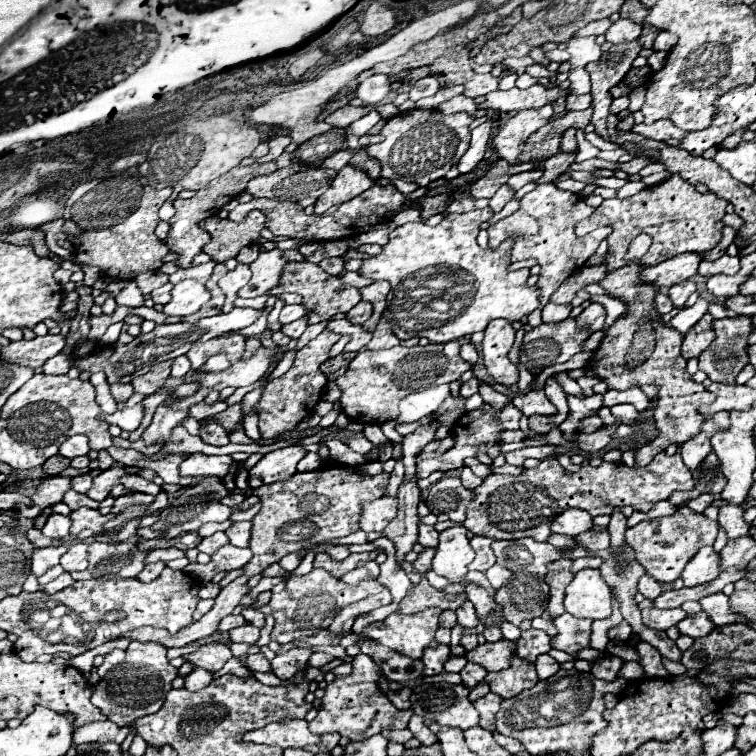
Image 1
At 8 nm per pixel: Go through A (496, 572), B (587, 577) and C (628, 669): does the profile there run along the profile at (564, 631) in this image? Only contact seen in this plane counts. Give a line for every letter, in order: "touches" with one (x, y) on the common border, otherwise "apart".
A: apart
B: touches (578, 617)
C: apart

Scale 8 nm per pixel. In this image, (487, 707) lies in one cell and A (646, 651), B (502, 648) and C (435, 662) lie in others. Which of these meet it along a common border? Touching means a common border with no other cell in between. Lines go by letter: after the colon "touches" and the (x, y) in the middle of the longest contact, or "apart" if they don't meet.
A: apart
B: apart
C: apart

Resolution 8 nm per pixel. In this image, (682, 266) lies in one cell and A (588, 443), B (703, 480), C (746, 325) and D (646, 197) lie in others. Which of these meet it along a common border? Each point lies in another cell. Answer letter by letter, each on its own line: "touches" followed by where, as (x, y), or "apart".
A: apart
B: apart
C: apart
D: touches (672, 257)

